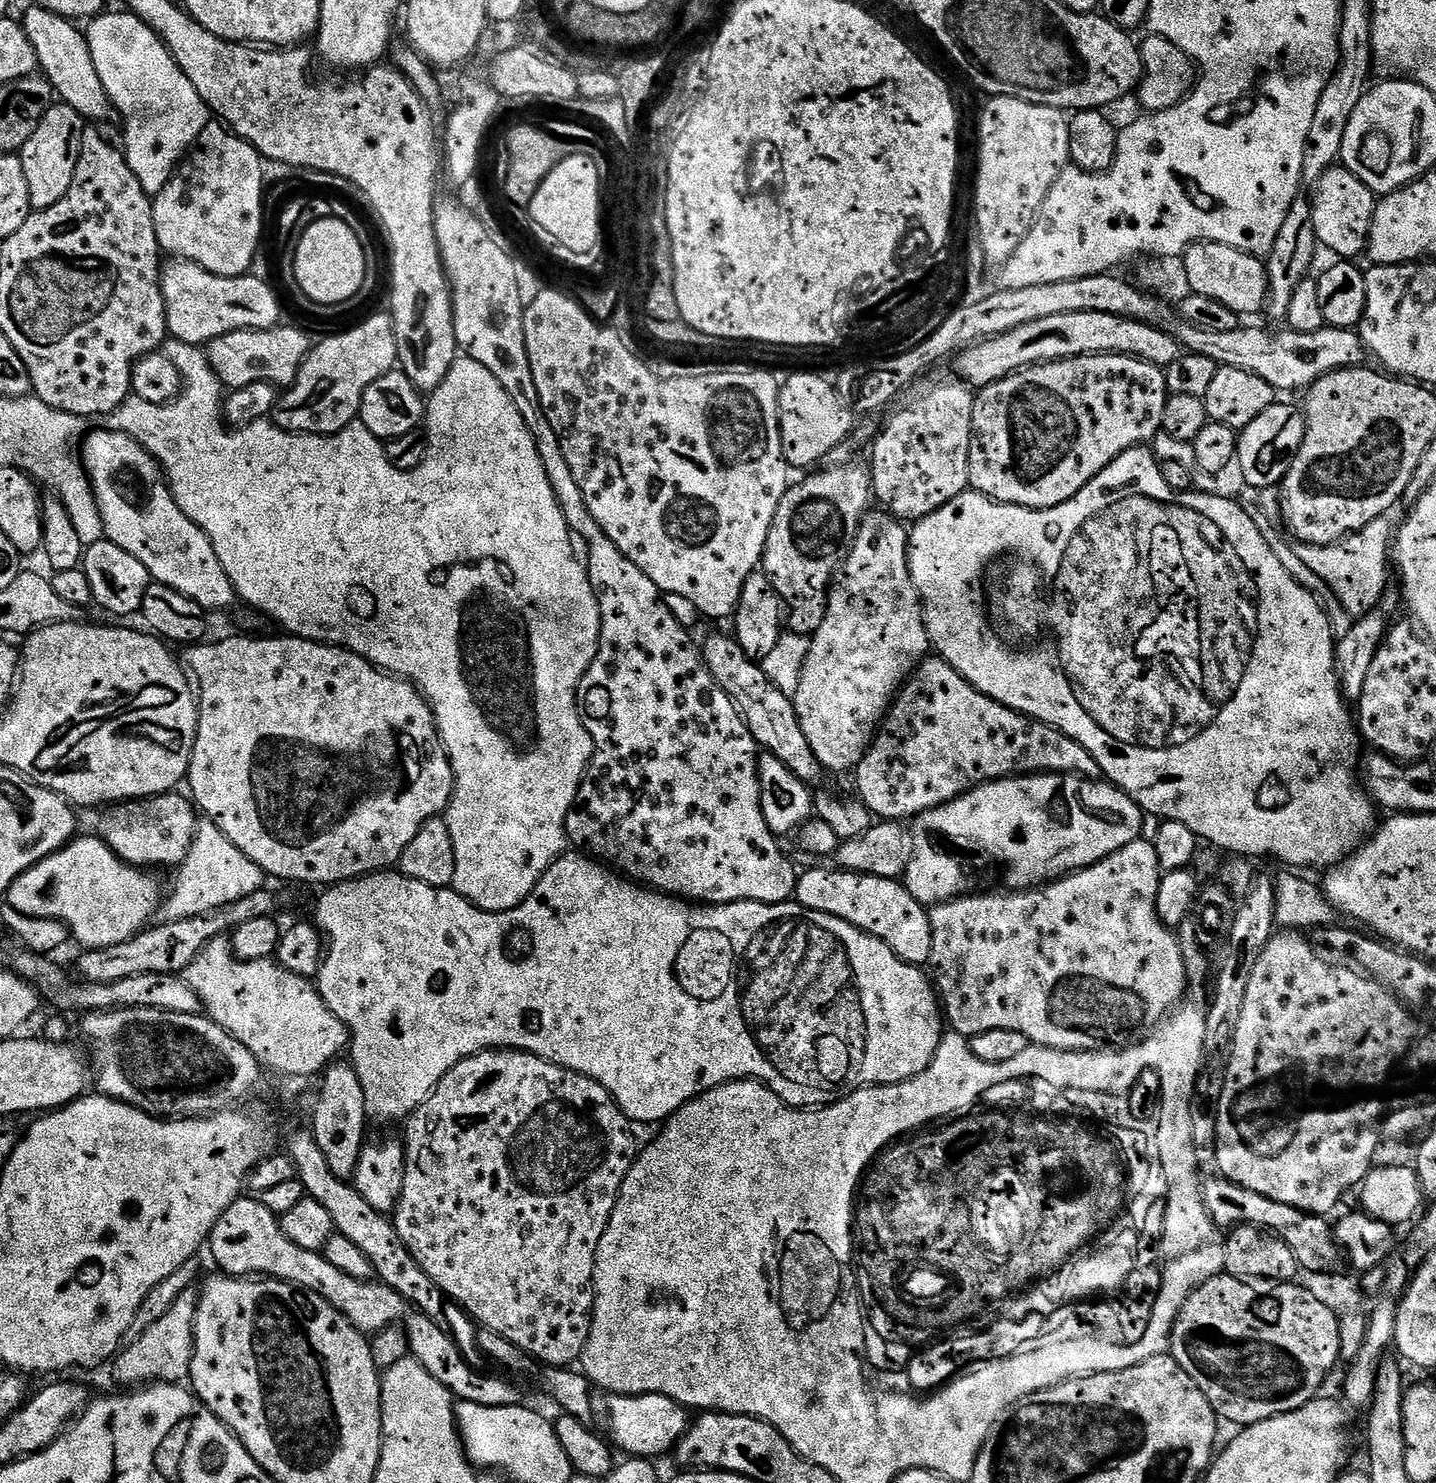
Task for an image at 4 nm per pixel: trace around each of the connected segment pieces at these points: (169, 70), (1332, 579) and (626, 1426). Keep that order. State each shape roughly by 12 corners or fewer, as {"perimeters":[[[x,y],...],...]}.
{"perimeters":[[[133,12],[87,25],[130,170],[155,198],[210,122]],[[1377,518],[1348,548],[1305,542],[1299,563],[1351,614],[1381,603],[1390,532]],[[662,1394],[604,1404],[607,1439],[632,1456],[671,1453],[689,1409]]]}

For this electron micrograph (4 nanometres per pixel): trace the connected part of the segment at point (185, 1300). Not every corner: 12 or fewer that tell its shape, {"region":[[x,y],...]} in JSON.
{"region":[[197,1289],[111,1361],[124,1386],[180,1384],[192,1375]]}

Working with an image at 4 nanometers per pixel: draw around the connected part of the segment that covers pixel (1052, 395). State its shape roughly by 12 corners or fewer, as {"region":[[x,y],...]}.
{"region":[[1101,352],[975,393],[968,487],[1053,508],[1161,431],[1165,369]]}

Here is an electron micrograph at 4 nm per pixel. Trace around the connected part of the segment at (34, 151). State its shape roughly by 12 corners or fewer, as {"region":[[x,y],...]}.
{"region":[[63,102],[18,155],[33,209],[72,189],[84,117]]}

